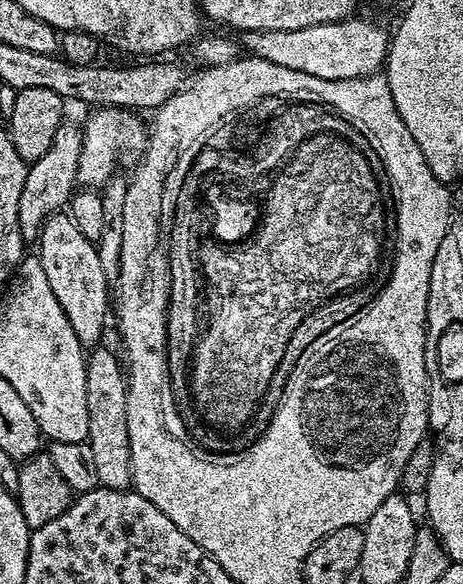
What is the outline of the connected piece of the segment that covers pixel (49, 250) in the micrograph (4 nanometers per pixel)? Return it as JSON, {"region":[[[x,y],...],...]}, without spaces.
{"region":[[[68,214],[49,216],[42,227],[42,234],[36,241],[36,255],[44,266],[44,275],[48,278],[48,283],[52,286],[56,299],[60,301],[60,306],[64,309],[64,314],[68,314],[68,322],[72,322],[72,330],[76,330],[76,338],[81,342],[83,349],[93,350],[103,343],[102,331],[106,328],[106,311],[112,308],[112,288],[106,279],[104,270],[100,266],[100,254],[95,241],[84,238],[80,234],[80,226],[72,222]]]}

